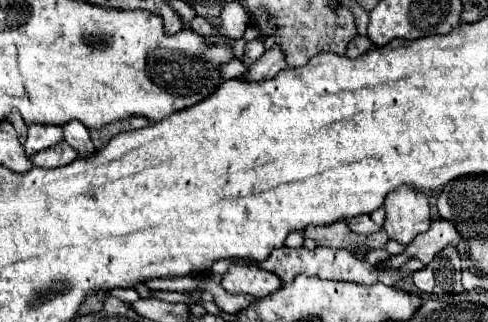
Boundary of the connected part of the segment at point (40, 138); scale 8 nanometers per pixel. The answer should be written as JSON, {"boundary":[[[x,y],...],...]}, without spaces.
{"boundary":[[[31,124],[23,148],[25,148],[27,156],[31,156],[43,148],[49,148],[49,146],[61,142],[61,140],[63,140],[63,128],[43,128],[41,124]]]}

